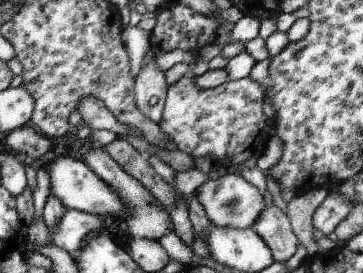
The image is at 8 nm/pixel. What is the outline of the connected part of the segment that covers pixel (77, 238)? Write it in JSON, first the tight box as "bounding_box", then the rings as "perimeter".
{"bounding_box":[50,209,102,255],"perimeter":[[[67,209],[66,213],[56,221],[56,227],[50,227],[52,243],[60,249],[73,255],[81,249],[82,239],[90,231],[98,231],[102,227],[102,218],[98,215],[90,215],[79,210]]]}

